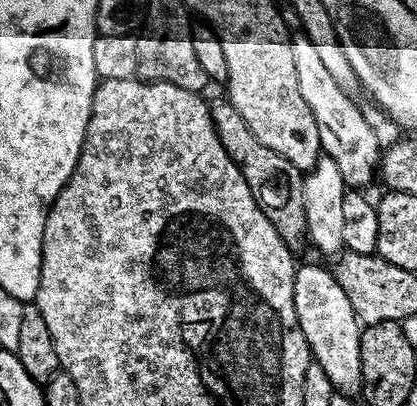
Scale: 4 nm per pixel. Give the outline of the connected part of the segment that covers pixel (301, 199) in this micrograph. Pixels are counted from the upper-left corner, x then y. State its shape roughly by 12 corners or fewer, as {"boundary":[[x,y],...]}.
{"boundary":[[226,98],[217,138],[292,253],[307,234],[304,173]]}

